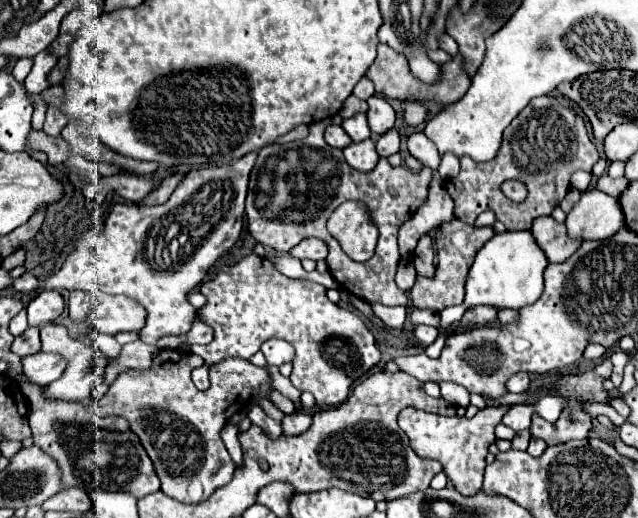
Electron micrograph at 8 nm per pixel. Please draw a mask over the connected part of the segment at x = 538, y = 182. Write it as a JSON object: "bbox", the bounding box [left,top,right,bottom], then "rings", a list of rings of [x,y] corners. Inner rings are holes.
{"bbox":[445,94,599,230],"rings":[[[549,94],[549,96],[533,98],[523,108],[523,112],[513,118],[513,122],[505,128],[505,132],[503,132],[503,144],[501,144],[497,156],[491,162],[477,164],[477,162],[473,162],[467,156],[461,158],[461,172],[459,172],[459,176],[455,180],[449,180],[445,186],[447,186],[449,196],[455,202],[455,216],[459,220],[465,220],[467,224],[473,224],[475,218],[481,212],[493,210],[497,214],[497,220],[503,222],[507,230],[529,230],[533,218],[547,216],[547,214],[551,214],[557,208],[557,204],[563,200],[563,196],[569,190],[569,178],[571,178],[571,174],[575,170],[587,170],[587,172],[591,172],[591,168],[593,168],[593,164],[597,160],[599,160],[599,154],[597,154],[595,144],[591,144],[591,140],[585,140],[585,142],[577,140],[575,112],[565,106],[563,98]],[[505,180],[519,180],[519,182],[523,182],[527,186],[527,192],[529,192],[527,198],[523,202],[519,202],[519,204],[513,202],[513,200],[509,200],[501,192],[501,184]]]}

